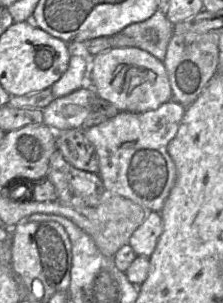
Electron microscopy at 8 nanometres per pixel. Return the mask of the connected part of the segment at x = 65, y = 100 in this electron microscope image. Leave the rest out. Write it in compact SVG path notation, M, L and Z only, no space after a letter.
M90 85L60 98L43 108L43 124L56 132L80 129L91 113L91 100L97 96Z

